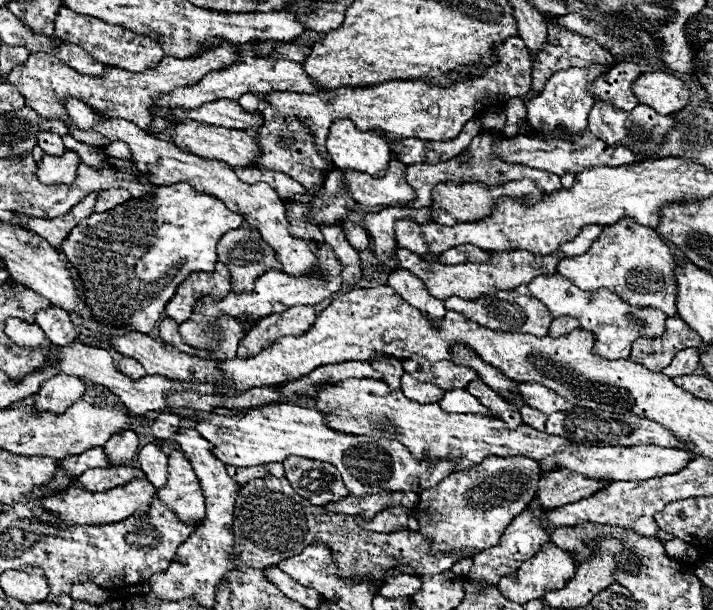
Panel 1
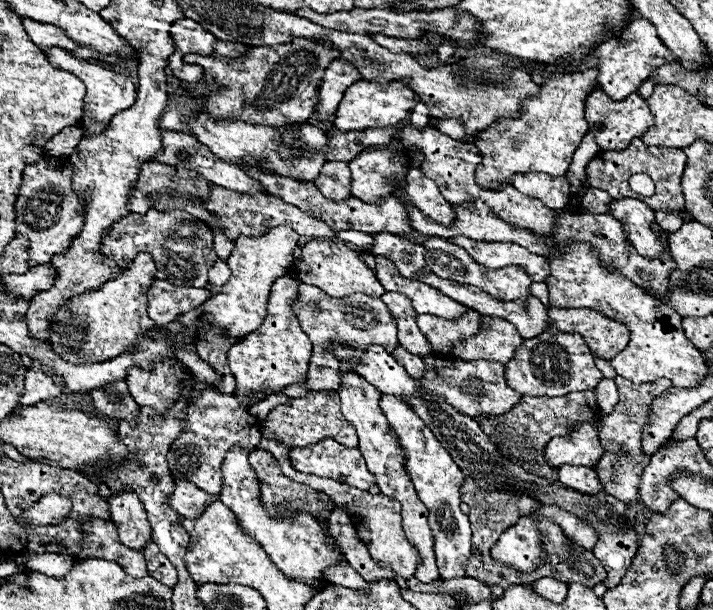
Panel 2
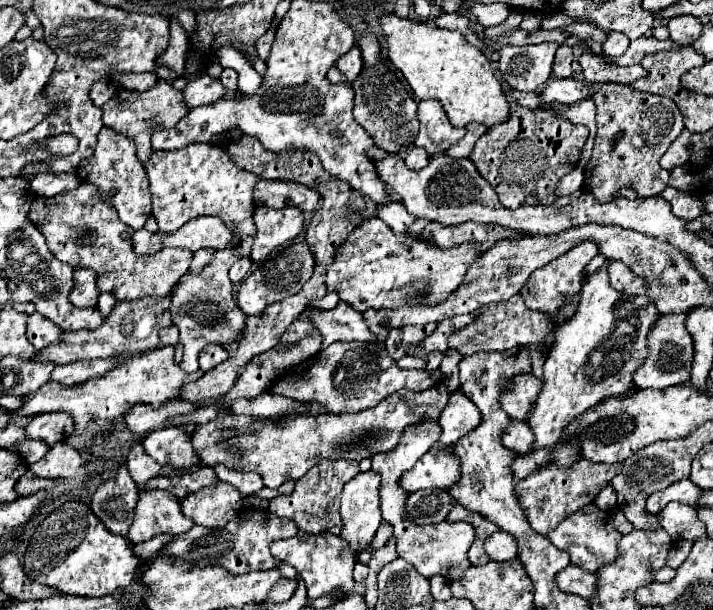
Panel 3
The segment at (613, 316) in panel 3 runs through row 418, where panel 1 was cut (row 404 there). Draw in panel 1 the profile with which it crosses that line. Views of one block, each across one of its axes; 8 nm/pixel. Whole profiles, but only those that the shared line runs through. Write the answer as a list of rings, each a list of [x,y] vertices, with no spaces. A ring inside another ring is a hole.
[[[522,382],[520,384],[520,394],[524,398],[524,402],[530,408],[536,408],[544,414],[552,414],[552,412],[564,412],[566,408],[572,408],[570,402],[562,400],[558,394],[550,392],[546,386],[536,384],[536,382]]]

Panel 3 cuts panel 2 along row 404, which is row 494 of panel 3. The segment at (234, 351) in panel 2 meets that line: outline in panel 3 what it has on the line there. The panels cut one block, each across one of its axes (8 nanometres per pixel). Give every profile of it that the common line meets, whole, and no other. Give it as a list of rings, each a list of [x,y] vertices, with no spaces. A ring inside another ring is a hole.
[[[216,464],[214,466],[214,472],[218,476],[218,480],[222,482],[228,482],[232,486],[236,486],[240,490],[242,496],[250,496],[254,492],[258,492],[260,488],[264,488],[262,484],[262,478],[254,472],[240,472],[240,470],[228,470],[226,466],[220,466]]]

